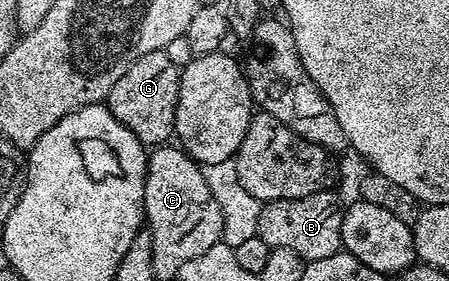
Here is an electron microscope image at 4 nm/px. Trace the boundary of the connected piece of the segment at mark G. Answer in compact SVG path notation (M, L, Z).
M167 50L146 53L124 68L122 77L108 90L107 106L124 120L125 125L141 139L142 143L167 144L176 133L180 73L181 68L170 59Z

